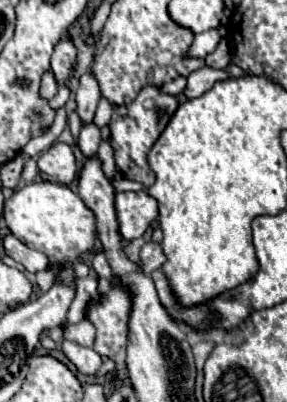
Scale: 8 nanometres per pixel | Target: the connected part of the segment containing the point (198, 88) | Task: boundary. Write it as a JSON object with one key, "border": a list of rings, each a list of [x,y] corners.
{"border":[[[202,67],[198,71],[192,71],[186,79],[186,89],[184,89],[184,95],[188,99],[194,99],[194,97],[200,97],[202,93],[206,93],[216,81],[224,81],[228,79],[230,75],[222,69],[212,69],[212,67]]]}

